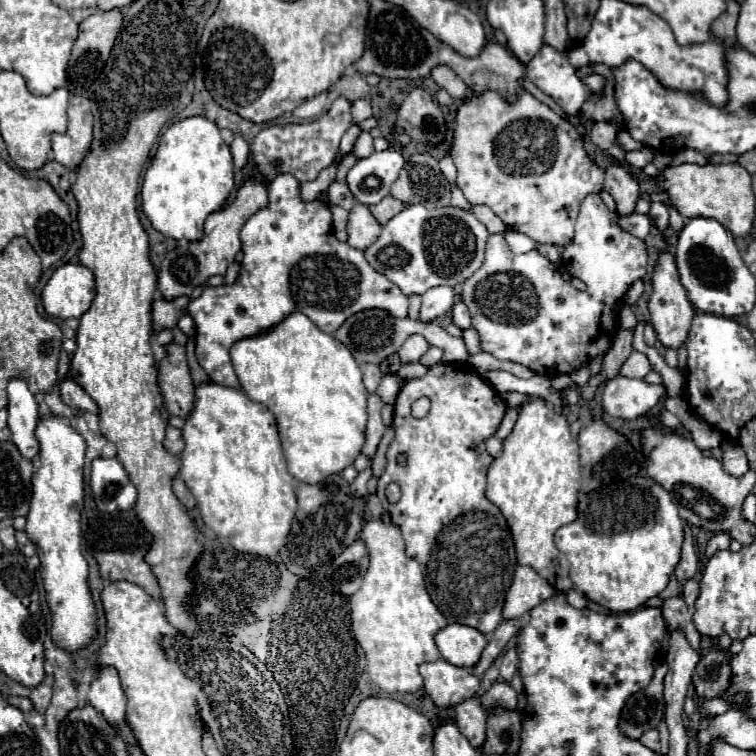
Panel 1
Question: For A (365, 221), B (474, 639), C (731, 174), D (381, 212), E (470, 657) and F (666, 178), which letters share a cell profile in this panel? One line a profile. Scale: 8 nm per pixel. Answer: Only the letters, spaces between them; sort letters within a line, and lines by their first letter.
A
B E
C F
D

